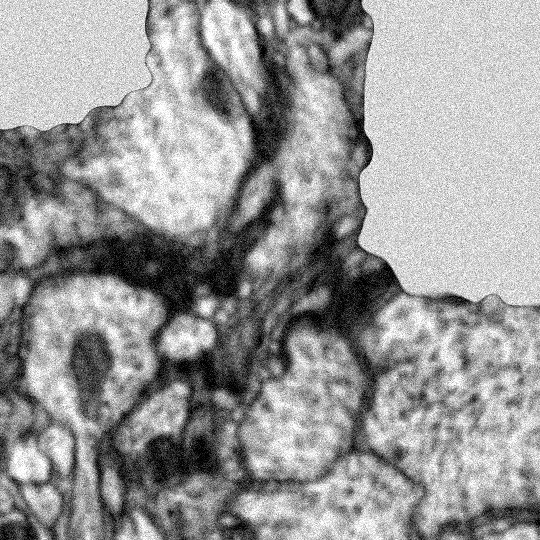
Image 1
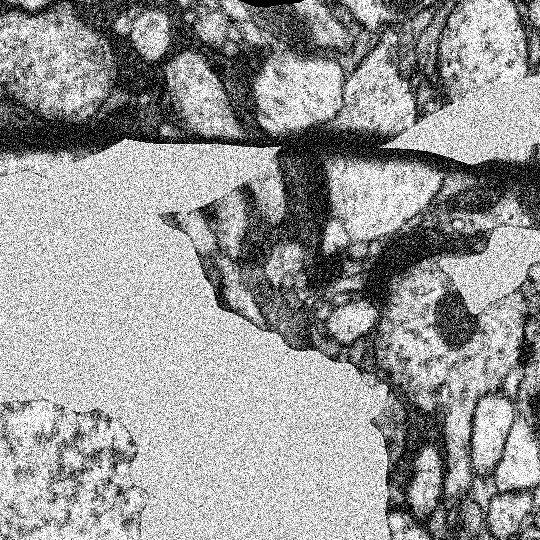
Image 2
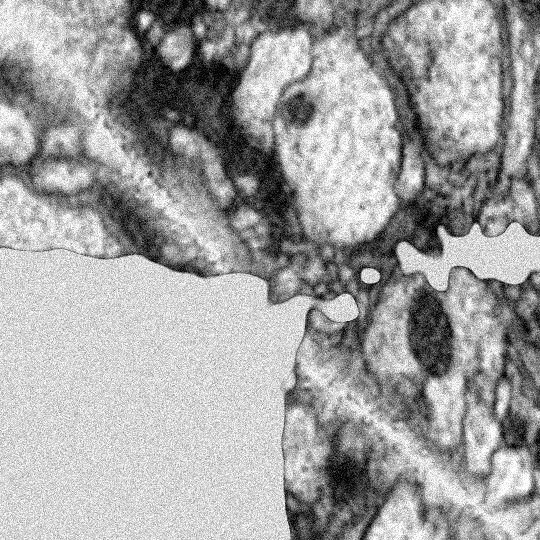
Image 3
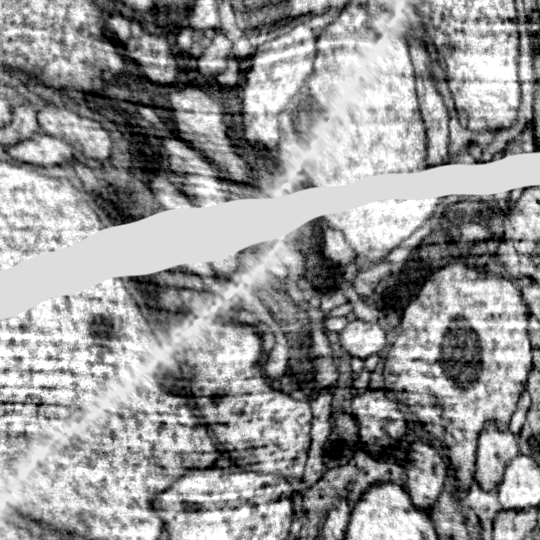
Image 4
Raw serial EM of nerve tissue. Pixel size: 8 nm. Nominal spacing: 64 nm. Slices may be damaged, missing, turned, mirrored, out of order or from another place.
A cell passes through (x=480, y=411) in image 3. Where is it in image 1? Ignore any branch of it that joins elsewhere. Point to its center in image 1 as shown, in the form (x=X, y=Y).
(x=55, y=443)

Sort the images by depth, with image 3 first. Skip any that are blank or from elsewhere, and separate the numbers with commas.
3, 4, 2, 1

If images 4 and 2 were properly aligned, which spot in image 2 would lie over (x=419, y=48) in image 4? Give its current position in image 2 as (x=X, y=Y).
(x=423, y=106)

